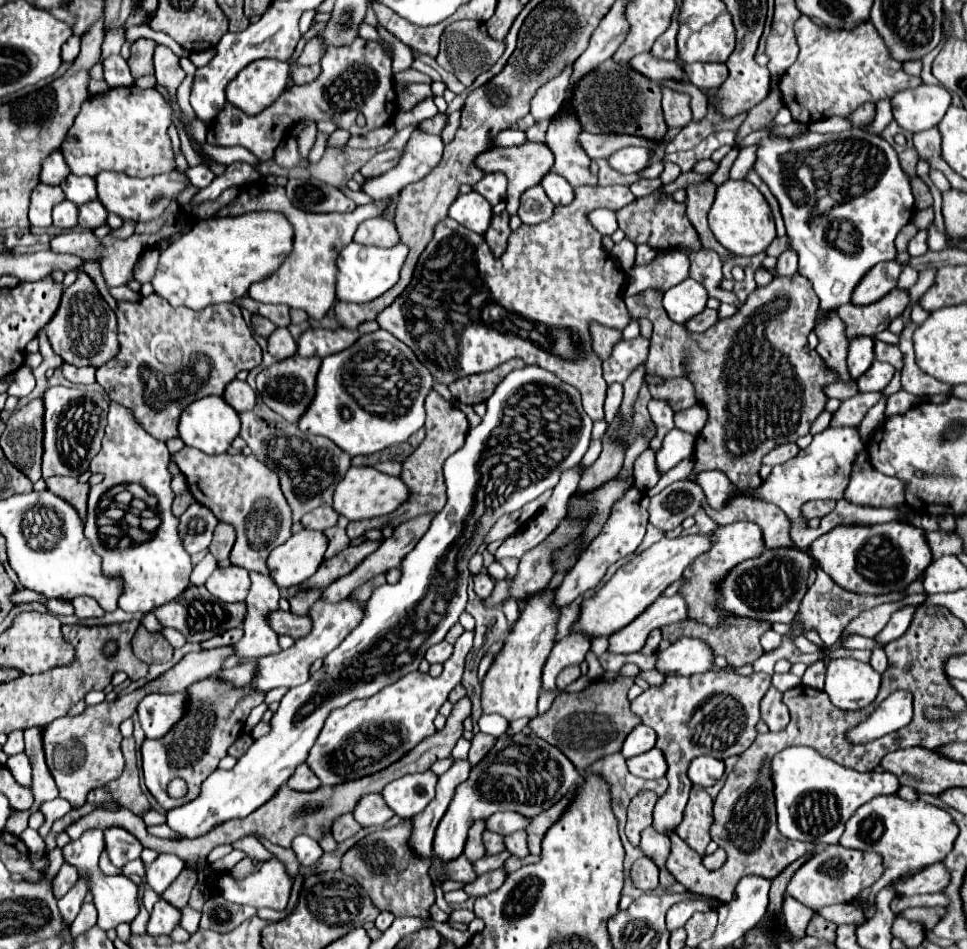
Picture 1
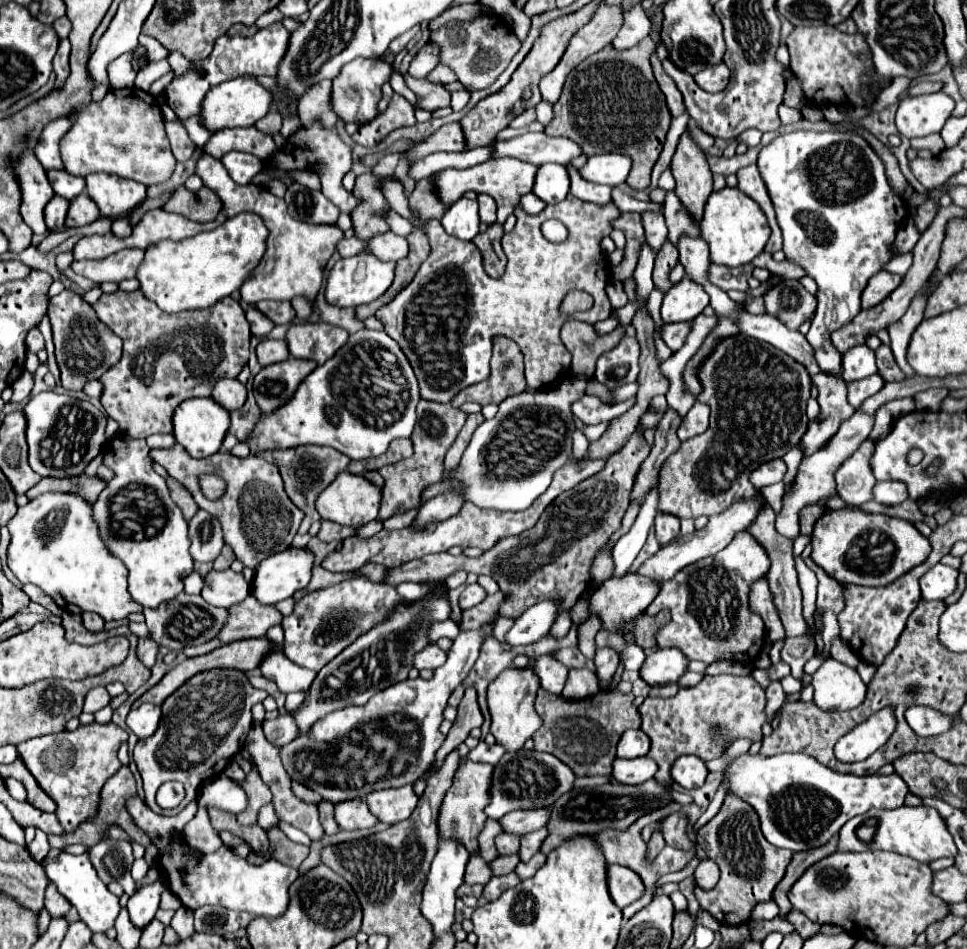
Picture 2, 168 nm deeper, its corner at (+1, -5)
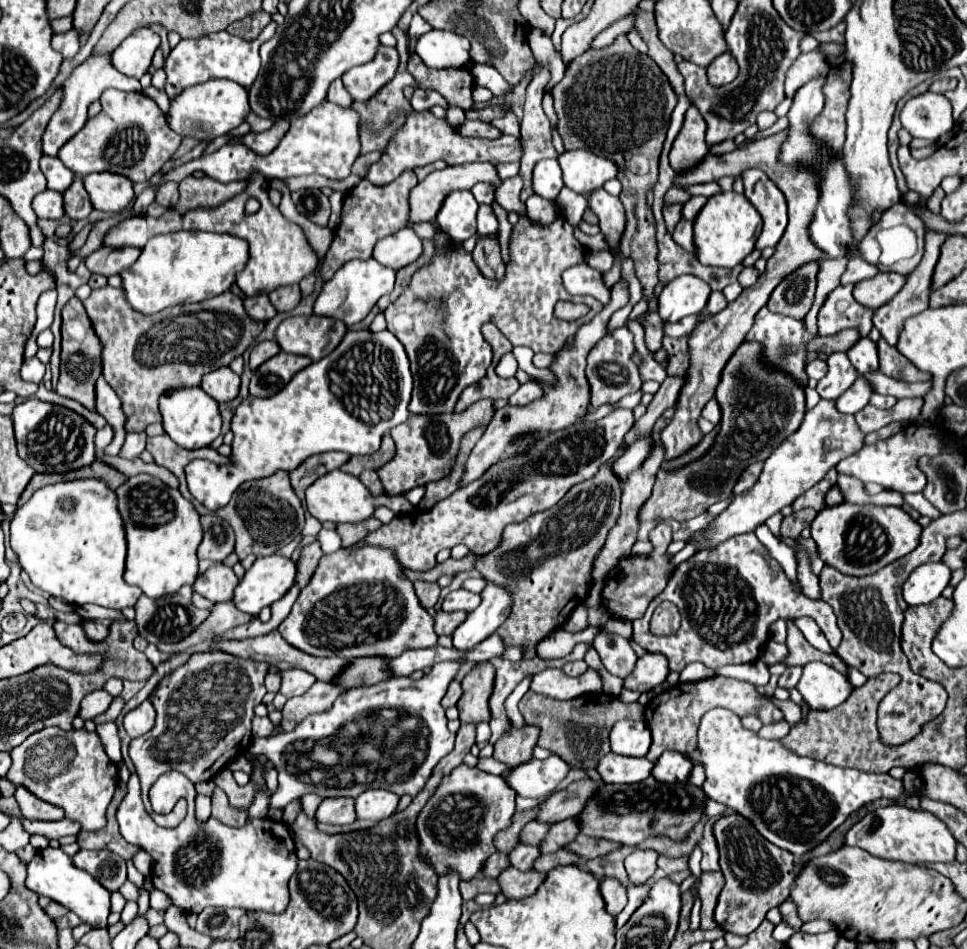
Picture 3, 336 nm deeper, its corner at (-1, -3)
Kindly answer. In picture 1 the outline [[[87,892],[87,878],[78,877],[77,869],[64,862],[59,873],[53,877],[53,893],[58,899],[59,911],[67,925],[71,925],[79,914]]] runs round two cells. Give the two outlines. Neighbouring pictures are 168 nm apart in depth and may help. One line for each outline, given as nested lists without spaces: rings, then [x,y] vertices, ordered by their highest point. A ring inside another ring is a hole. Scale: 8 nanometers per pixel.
[[[68,862],[61,865],[59,873],[53,877],[53,893],[55,897],[61,898],[67,891],[77,883],[78,871]]]
[[[78,877],[77,883],[67,891],[67,894],[58,898],[58,908],[67,925],[71,925],[79,914],[87,892],[87,878]]]

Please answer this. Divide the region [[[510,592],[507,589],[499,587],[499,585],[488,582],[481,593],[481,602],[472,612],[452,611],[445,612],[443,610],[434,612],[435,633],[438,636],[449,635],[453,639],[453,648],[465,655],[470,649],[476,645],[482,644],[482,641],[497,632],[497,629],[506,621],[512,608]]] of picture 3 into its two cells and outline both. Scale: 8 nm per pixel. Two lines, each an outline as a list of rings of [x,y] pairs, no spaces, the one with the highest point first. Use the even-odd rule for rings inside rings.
[[[488,582],[481,593],[481,602],[469,612],[466,621],[452,633],[453,648],[465,655],[476,645],[497,632],[512,608],[510,592]]]
[[[467,611],[434,612],[435,633],[438,636],[452,636],[456,628],[466,621],[467,615],[469,615]]]

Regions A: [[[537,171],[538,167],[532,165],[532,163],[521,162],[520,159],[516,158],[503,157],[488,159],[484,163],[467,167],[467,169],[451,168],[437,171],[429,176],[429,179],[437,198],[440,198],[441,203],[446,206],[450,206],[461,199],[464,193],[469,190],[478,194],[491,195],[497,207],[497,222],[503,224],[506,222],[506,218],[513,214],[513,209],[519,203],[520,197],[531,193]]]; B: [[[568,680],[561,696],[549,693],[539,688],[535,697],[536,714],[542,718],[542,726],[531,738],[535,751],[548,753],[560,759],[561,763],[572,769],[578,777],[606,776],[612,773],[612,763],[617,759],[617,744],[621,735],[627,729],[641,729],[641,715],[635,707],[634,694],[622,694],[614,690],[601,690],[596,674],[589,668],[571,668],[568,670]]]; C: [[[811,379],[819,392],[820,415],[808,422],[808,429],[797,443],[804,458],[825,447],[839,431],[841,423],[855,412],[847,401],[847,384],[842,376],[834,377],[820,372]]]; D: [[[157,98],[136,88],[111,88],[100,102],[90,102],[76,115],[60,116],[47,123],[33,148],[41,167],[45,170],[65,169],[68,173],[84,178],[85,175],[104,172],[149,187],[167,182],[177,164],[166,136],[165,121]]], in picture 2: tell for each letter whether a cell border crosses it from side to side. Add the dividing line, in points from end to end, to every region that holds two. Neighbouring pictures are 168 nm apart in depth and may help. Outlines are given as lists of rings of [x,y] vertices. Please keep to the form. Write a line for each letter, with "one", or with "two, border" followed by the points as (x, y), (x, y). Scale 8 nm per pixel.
A: one
B: two, border (601, 690), (584, 698), (569, 699), (561, 696)
C: one
D: two, border (76, 115), (71, 127), (58, 143), (63, 167)

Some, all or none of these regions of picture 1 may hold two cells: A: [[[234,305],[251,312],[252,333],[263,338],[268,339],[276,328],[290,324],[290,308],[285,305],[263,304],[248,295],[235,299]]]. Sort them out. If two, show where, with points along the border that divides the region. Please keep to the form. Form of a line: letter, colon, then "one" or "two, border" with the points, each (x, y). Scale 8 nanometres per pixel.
A: two, border (253, 315), (255, 313), (262, 315), (278, 326)

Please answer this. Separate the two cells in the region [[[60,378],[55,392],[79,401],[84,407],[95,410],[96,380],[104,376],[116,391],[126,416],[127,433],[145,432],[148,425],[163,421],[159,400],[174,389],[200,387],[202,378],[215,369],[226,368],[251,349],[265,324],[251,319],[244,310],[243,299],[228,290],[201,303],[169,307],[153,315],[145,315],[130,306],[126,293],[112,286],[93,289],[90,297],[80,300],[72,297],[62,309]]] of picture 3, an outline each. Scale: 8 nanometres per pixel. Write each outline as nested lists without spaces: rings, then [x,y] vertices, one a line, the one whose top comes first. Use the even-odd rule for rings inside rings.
[[[112,286],[93,289],[83,304],[102,343],[102,376],[120,398],[126,416],[124,430],[127,433],[142,433],[148,425],[161,423],[163,418],[159,400],[164,393],[174,389],[200,387],[202,378],[207,373],[229,367],[236,357],[251,349],[265,328],[264,323],[251,319],[244,310],[243,299],[230,290],[201,303],[177,305],[153,315],[136,311],[126,299],[125,291]]]
[[[72,297],[62,309],[62,333],[61,333],[61,363],[60,378],[55,392],[66,398],[79,401],[84,407],[95,410],[95,386],[96,380],[102,376],[103,347],[90,317],[86,313],[83,300]]]

